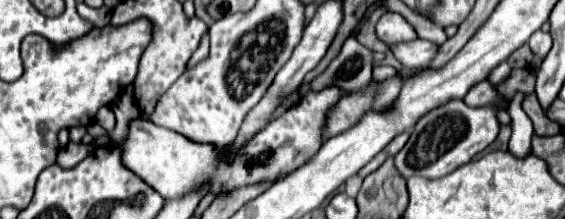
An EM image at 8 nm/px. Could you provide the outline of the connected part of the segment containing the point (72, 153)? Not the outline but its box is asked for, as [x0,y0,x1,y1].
[58,144,84,168]

